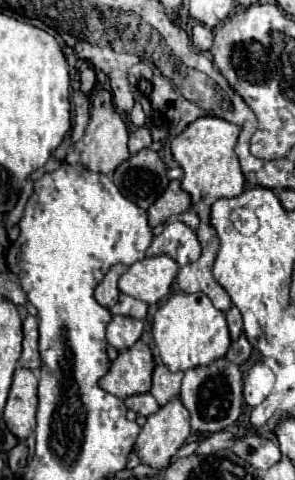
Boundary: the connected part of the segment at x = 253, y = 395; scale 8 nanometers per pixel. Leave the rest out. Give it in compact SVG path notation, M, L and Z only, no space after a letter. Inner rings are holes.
M263 361L253 363L247 369L245 377L243 377L245 403L251 405L251 407L257 407L271 391L273 391L273 373L271 373L271 369Z

